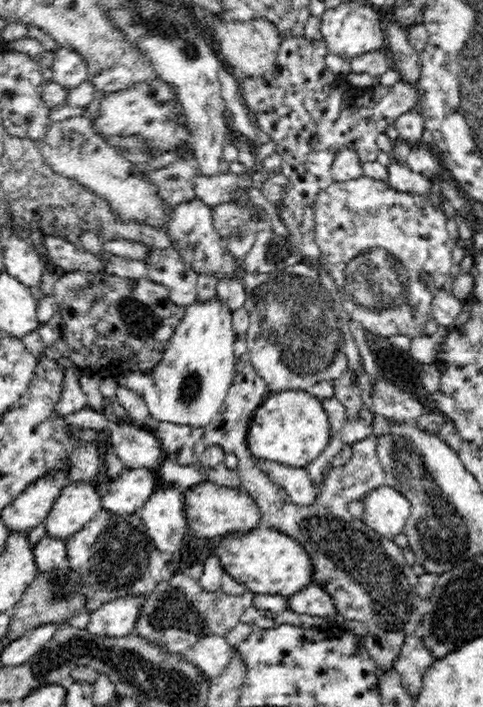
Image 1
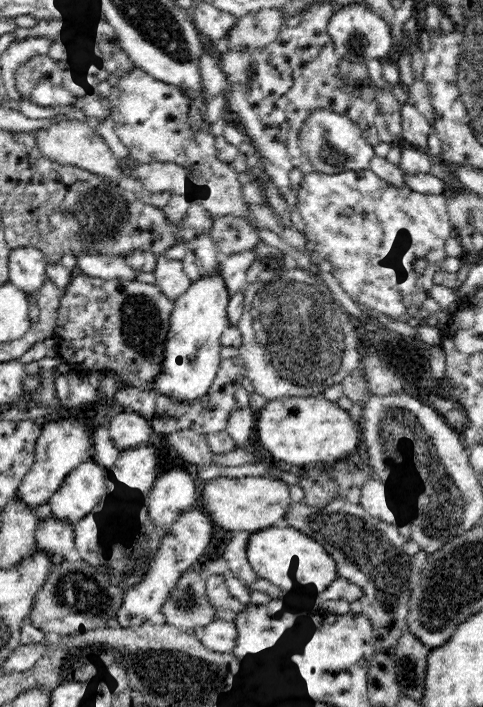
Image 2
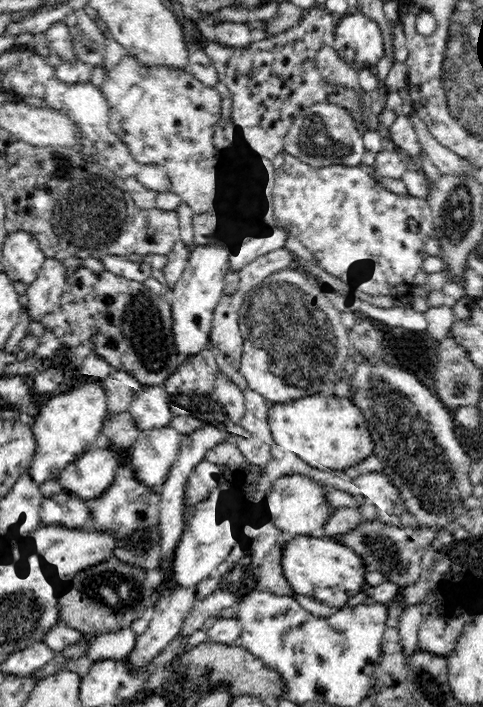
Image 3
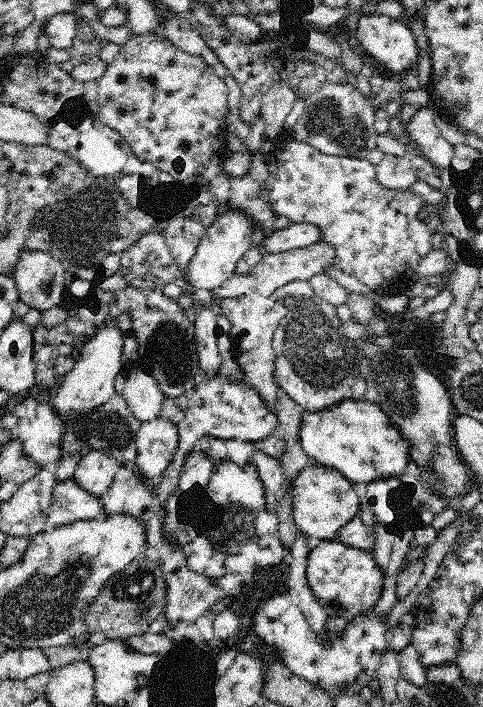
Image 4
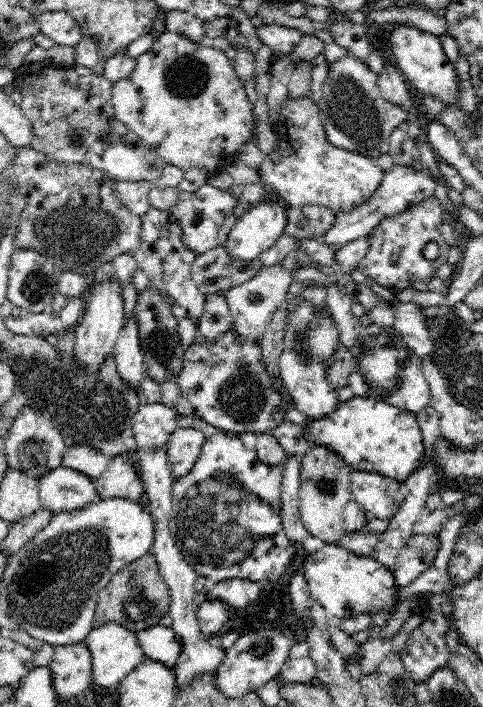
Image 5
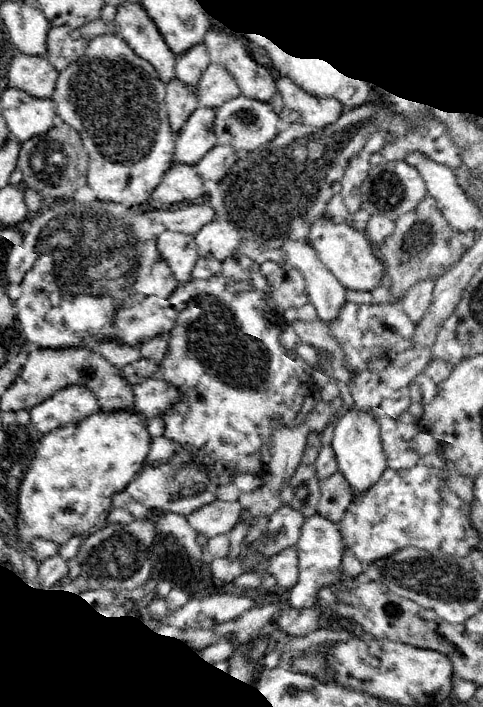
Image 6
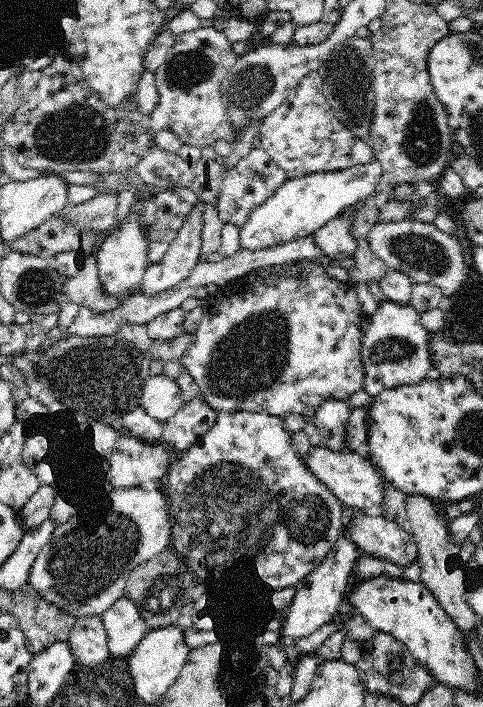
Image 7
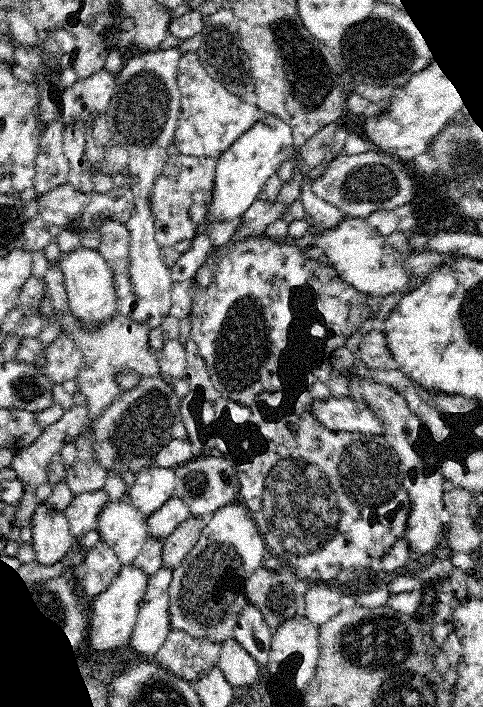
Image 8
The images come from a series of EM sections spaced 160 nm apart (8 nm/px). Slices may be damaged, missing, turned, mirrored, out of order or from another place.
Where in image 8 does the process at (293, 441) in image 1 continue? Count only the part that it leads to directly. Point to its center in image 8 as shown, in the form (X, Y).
(463, 326)

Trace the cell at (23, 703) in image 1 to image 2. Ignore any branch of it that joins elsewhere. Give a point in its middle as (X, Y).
(66, 699)

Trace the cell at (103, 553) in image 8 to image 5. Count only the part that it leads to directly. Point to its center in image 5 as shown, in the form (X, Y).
(19, 497)

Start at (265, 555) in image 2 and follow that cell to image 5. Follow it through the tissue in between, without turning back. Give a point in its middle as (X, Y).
(343, 583)

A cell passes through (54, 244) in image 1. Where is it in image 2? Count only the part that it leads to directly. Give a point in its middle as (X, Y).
(107, 267)

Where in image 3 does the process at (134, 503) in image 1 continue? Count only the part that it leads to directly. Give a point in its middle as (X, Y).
(153, 455)

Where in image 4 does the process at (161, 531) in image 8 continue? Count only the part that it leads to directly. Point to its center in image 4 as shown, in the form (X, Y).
(70, 503)

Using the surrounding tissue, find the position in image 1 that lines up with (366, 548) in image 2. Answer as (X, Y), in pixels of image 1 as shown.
(368, 558)

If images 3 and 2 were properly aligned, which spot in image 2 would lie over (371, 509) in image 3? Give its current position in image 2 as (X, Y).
(355, 504)

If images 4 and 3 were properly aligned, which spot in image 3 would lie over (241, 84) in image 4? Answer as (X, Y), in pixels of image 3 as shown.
(247, 95)

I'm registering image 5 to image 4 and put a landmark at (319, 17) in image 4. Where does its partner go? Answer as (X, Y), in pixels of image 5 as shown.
(331, 21)

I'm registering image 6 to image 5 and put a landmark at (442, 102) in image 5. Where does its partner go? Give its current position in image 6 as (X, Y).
(379, 649)

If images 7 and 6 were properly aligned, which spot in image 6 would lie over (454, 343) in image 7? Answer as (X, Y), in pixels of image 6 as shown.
(159, 548)

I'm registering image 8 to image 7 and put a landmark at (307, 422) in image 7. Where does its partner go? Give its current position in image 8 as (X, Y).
(321, 386)

